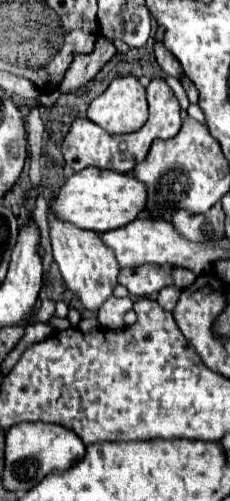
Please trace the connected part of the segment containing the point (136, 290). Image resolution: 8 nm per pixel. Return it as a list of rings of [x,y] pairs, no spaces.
[[[143,264],[133,268],[123,268],[119,272],[119,284],[123,284],[129,294],[141,298],[153,298],[159,294],[163,286],[173,284],[171,280],[171,266],[169,264]]]

